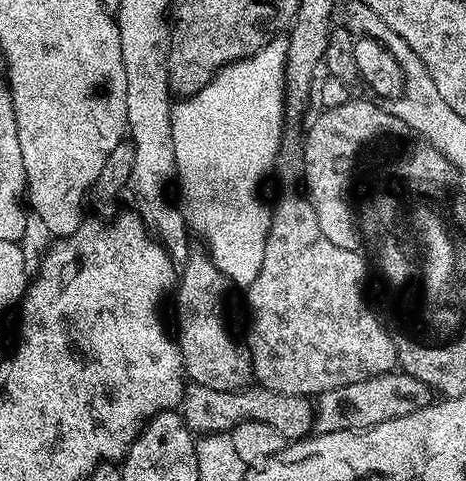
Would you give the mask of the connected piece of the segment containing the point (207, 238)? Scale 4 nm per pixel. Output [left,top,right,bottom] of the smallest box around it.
[171,38,287,286]

